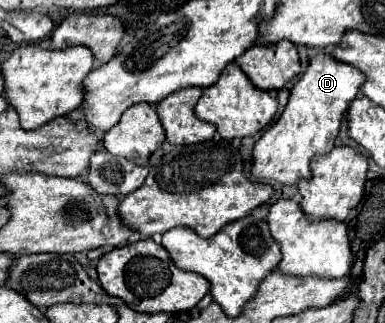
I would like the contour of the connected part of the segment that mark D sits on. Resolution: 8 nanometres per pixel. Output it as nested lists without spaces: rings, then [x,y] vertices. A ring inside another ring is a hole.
[[[327,54],[311,58],[309,68],[293,86],[281,118],[255,142],[251,174],[255,178],[277,180],[283,186],[295,186],[299,180],[307,180],[311,176],[311,160],[333,150],[341,118],[357,96],[361,82],[365,82],[365,76],[349,64],[337,62]]]

